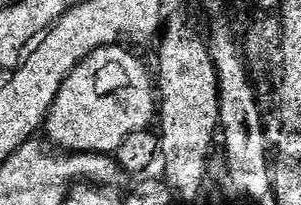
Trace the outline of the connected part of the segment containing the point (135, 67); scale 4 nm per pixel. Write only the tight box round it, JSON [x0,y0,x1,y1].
[45,45,157,155]

